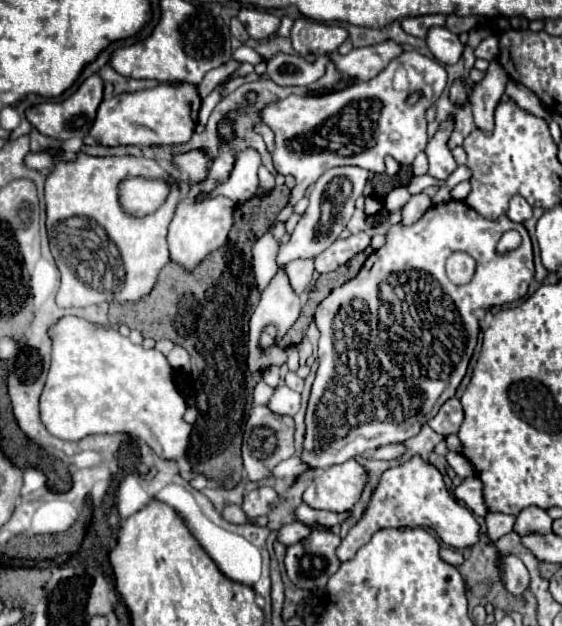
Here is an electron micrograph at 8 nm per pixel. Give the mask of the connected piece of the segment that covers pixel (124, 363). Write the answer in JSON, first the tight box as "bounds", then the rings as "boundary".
{"bounds":[41,316,193,460],"boundary":[[[65,316],[51,330],[53,338],[53,358],[47,376],[47,384],[41,394],[41,422],[47,430],[63,440],[81,440],[91,434],[127,434],[133,436],[161,458],[173,460],[187,456],[187,446],[191,440],[193,426],[183,420],[187,410],[185,398],[173,384],[173,370],[167,358],[159,350],[145,350],[143,346],[131,344],[129,338],[121,336],[113,328],[95,328],[83,318]]]}

